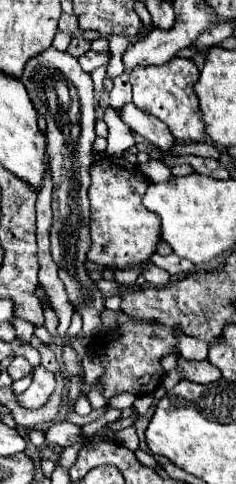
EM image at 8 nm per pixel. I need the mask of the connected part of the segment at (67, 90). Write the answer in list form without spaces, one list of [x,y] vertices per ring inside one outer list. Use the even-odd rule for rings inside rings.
[[[56,48],[44,50],[36,58],[26,62],[20,82],[26,86],[28,96],[38,114],[46,120],[46,142],[50,154],[50,170],[54,180],[52,192],[52,258],[58,266],[58,276],[64,282],[72,306],[80,312],[84,320],[84,336],[92,338],[100,332],[102,320],[100,312],[104,310],[104,296],[90,280],[88,270],[84,268],[86,252],[90,248],[90,202],[88,202],[88,186],[90,176],[88,168],[92,164],[92,142],[94,134],[94,86],[88,72],[84,72],[74,56],[68,52],[60,52]]]

